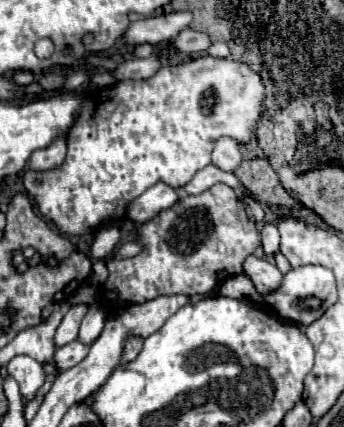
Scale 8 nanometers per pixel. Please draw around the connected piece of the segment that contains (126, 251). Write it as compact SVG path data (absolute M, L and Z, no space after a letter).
M126 241L126 243L122 243L122 245L114 251L112 257L116 257L116 259L126 259L126 257L134 257L134 255L138 255L138 253L140 253L140 245L138 245L136 241Z

